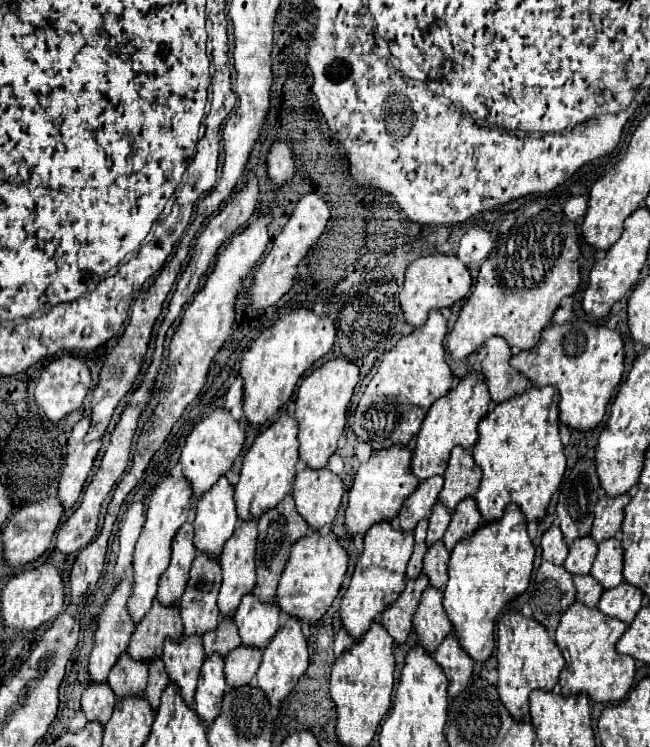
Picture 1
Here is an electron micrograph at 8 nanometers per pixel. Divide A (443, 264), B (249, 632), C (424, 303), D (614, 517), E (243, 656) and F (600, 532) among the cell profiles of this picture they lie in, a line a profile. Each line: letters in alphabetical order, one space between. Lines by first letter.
A C
B
D F
E

